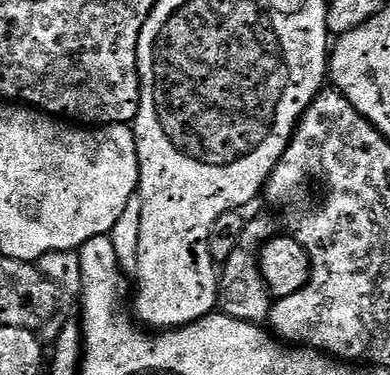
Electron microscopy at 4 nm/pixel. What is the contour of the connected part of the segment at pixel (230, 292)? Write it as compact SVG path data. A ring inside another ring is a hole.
M268 216L247 221L240 243L222 263L222 271L218 276L218 308L223 315L258 325L263 325L271 317L274 297L266 286L264 275L260 272L258 253L268 240L277 235L277 232L275 222Z

